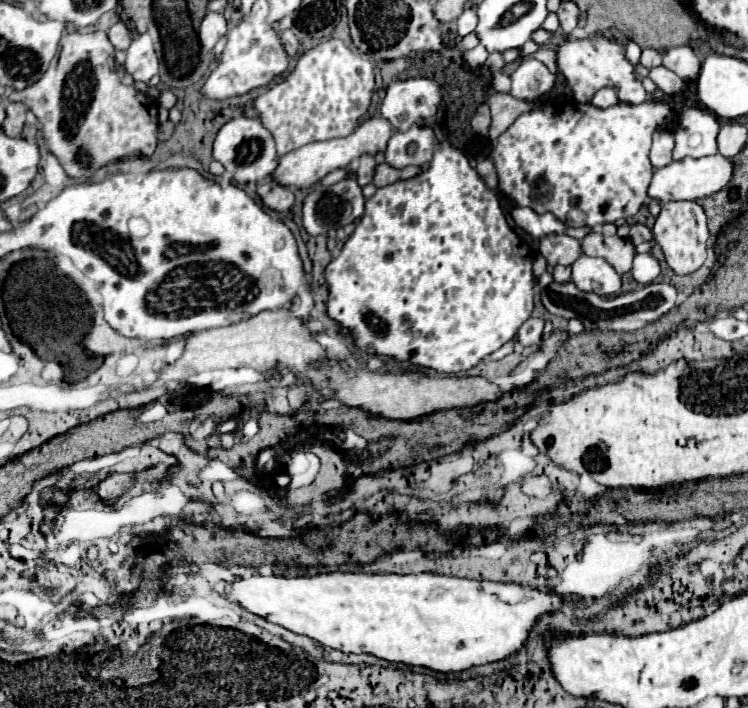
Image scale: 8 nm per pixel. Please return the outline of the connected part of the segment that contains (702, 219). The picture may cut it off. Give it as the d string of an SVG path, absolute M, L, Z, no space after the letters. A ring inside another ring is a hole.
M667 202L663 204L661 214L653 226L653 240L661 246L669 268L679 274L693 274L697 272L707 260L707 240L709 240L707 216L697 202Z

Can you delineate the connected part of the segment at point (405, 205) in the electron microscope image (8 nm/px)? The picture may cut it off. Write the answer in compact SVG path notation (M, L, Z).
M447 140L441 142L439 148L435 150L429 170L421 172L415 178L399 180L389 186L377 188L377 192L365 202L365 212L359 218L355 232L345 242L339 256L333 258L329 262L329 266L325 268L325 280L329 282L329 306L327 306L329 316L341 324L343 334L355 334L355 344L361 350L365 350L369 354L385 354L399 362L411 362L415 366L431 368L431 370L443 372L443 374L455 374L455 372L469 370L469 368L477 366L479 360L483 360L491 352L499 350L509 340L513 340L517 336L519 326L527 318L531 318L531 312L535 306L535 286L537 286L537 278L533 274L531 248L523 240L519 240L519 236L507 224L496 192L487 188L487 184L477 174L477 170L471 168L467 156L461 150L457 150L455 146L451 146L451 142L447 142Z

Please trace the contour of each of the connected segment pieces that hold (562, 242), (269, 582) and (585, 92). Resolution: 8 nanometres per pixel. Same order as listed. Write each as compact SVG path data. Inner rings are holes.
M555 234L555 236L545 236L539 240L539 252L545 256L547 264L557 266L571 266L583 252L581 252L581 242L567 236L567 234Z
M253 570L249 576L239 576L237 580L231 582L231 590L225 592L225 596L233 602L237 602L241 608L245 608L251 614L257 614L273 624L279 624L295 634L303 634L309 636L313 640L317 640L319 644L327 646L327 648L335 648L341 652L353 652L353 654L373 654L377 658L389 660L389 662L403 662L403 664L411 664L411 666L425 666L437 672L459 672L477 664L487 664L487 662L495 662L501 660L513 652L517 652L531 626L537 622L537 618L545 612L551 610L559 610L561 602L559 596L553 592L539 592L533 588L525 588L525 586L517 586L517 584L503 584L503 582L489 582L489 580L467 580L467 578L455 578L455 576L441 576L441 574L365 574L365 572L321 572L315 576L277 576L277 574L263 574L261 570Z
M605 34L593 36L593 38L573 38L573 40L559 40L557 42L557 66L567 78L567 84L573 90L573 98L577 102L587 104L591 96L603 88L609 86L617 92L619 102L627 104L641 104L647 100L645 88L641 80L635 74L635 68L625 60L623 46L609 40Z

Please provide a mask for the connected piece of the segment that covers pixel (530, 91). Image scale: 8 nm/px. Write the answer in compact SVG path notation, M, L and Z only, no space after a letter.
M525 58L511 74L511 80L511 94L519 100L541 98L555 86L555 74L551 74L549 68L535 58Z

